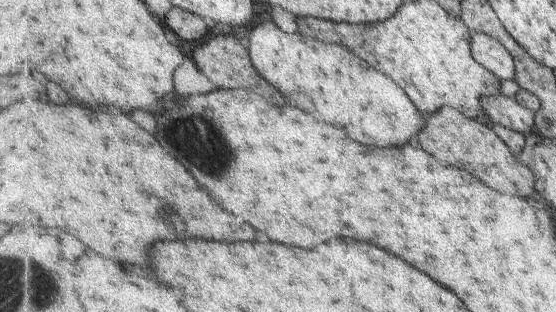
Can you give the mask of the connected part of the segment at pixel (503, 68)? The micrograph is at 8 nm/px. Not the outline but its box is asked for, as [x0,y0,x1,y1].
[471,30,515,82]

